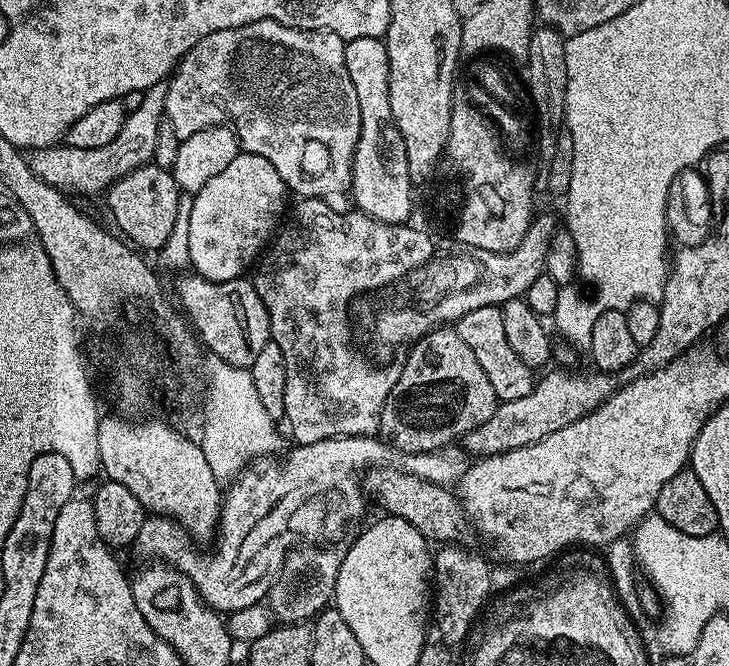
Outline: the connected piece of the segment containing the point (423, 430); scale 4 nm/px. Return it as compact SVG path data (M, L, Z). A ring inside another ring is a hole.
M437 326L409 348L394 386L386 394L379 435L400 454L439 452L447 449L451 440L459 441L470 430L482 426L496 412L494 386L490 386L486 370L482 370L474 350L462 342L455 327Z

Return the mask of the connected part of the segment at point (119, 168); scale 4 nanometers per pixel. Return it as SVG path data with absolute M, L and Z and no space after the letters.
M163 83L144 89L142 102L125 115L122 131L118 133L118 138L114 138L114 142L110 142L110 146L98 146L95 150L78 150L67 146L38 148L27 157L30 170L34 170L42 182L73 197L107 193L108 187L118 178L152 160L154 146L158 146L158 130L165 119L164 103L167 93L167 87Z

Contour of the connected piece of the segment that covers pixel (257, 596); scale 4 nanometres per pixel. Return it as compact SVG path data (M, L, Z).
M335 436L332 440L323 440L322 442L310 442L309 444L296 444L288 452L288 457L285 460L279 460L279 455L269 454L260 457L258 460L251 461L248 467L243 469L231 481L232 484L227 485L226 491L222 496L222 503L220 505L220 522L218 531L214 537L216 549L213 550L209 556L203 556L200 552L195 552L192 549L194 544L193 537L188 535L187 530L179 524L176 520L170 519L168 516L157 516L155 514L149 515L142 522L142 530L138 530L136 535L136 542L134 545L135 551L138 550L142 555L148 556L144 558L172 558L168 556L180 556L178 567L181 572L186 572L188 577L196 584L196 589L199 590L200 596L207 602L211 608L215 608L221 614L229 614L234 611L242 610L243 607L254 606L261 603L267 597L269 590L272 589L272 584L280 576L280 571L284 565L284 560L287 558L289 552L297 546L316 546L321 542L336 542L340 535L344 532L344 527L347 526L351 520L356 520L364 512L364 498L366 499L365 485L362 483L362 477L373 466L380 466L388 460L389 449L386 447L385 441L380 438L373 438L371 436Z

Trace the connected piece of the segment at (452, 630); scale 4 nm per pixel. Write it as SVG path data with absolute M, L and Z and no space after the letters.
M440 546L434 552L434 628L436 624L439 639L449 646L457 646L467 638L472 623L492 596L492 572L487 562L456 547L460 546Z

